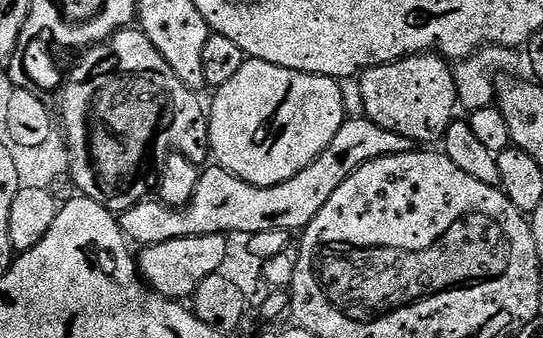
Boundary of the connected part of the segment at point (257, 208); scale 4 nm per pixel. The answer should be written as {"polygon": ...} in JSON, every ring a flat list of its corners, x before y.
{"polygon":[[367,116,349,117,342,128,338,128,338,136,326,144,324,151,313,162,306,164,298,176,290,176,290,180,282,184,274,184,270,188,246,184,246,180,212,164,201,173,194,196,187,206,173,208,159,200,136,202,124,215,119,215,120,229,129,243,137,242,140,248,166,244,166,240,211,234,251,236,275,230,302,232,314,220,314,216,322,212,332,193,360,166,385,158,388,154,408,154,417,146,414,140,374,124]]}

